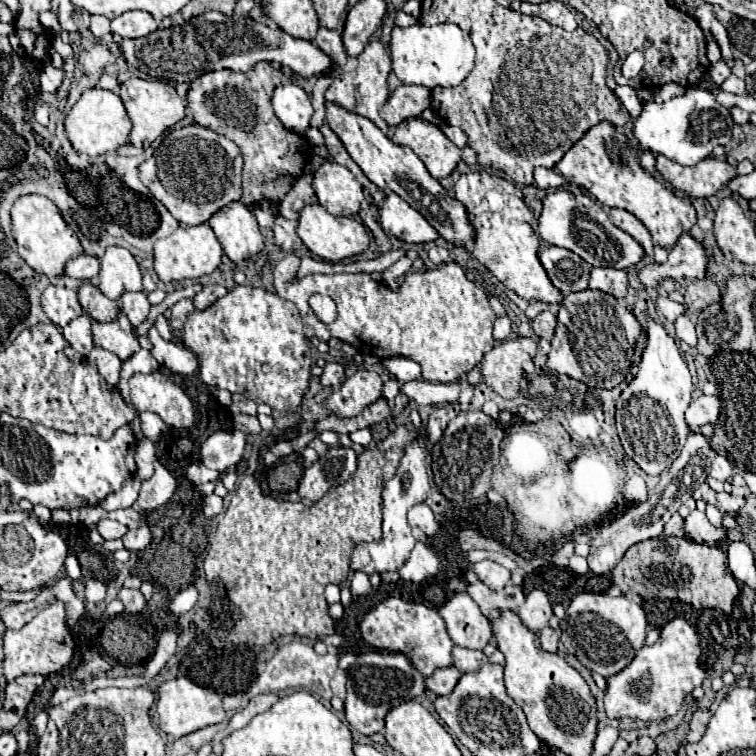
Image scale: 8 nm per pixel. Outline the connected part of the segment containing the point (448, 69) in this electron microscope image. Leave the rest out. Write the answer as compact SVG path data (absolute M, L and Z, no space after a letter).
M414 24L408 28L394 26L390 40L390 58L392 72L402 84L420 84L426 88L458 86L474 66L474 46L470 36L456 24Z

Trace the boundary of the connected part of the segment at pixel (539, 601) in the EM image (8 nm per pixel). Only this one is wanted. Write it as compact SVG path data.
M532 590L526 596L526 602L518 608L516 614L520 616L520 620L526 628L530 628L534 634L540 634L540 630L552 618L552 606L550 606L550 600L548 600L546 592Z

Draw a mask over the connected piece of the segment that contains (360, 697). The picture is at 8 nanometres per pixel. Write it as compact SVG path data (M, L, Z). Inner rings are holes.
M400 652L360 654L356 664L350 666L350 670L348 670L346 688L348 688L348 694L344 700L346 720L352 728L356 728L364 736L372 736L372 734L384 730L384 716L394 706L392 692L396 692L396 704L404 704L426 692L424 676L412 666L412 662L408 662L408 656L400 654Z

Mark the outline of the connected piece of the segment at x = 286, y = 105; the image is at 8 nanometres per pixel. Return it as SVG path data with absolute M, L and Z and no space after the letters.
M278 86L272 96L272 108L286 128L296 130L298 134L306 134L306 130L310 128L308 122L314 114L314 108L310 104L308 94L300 86Z

